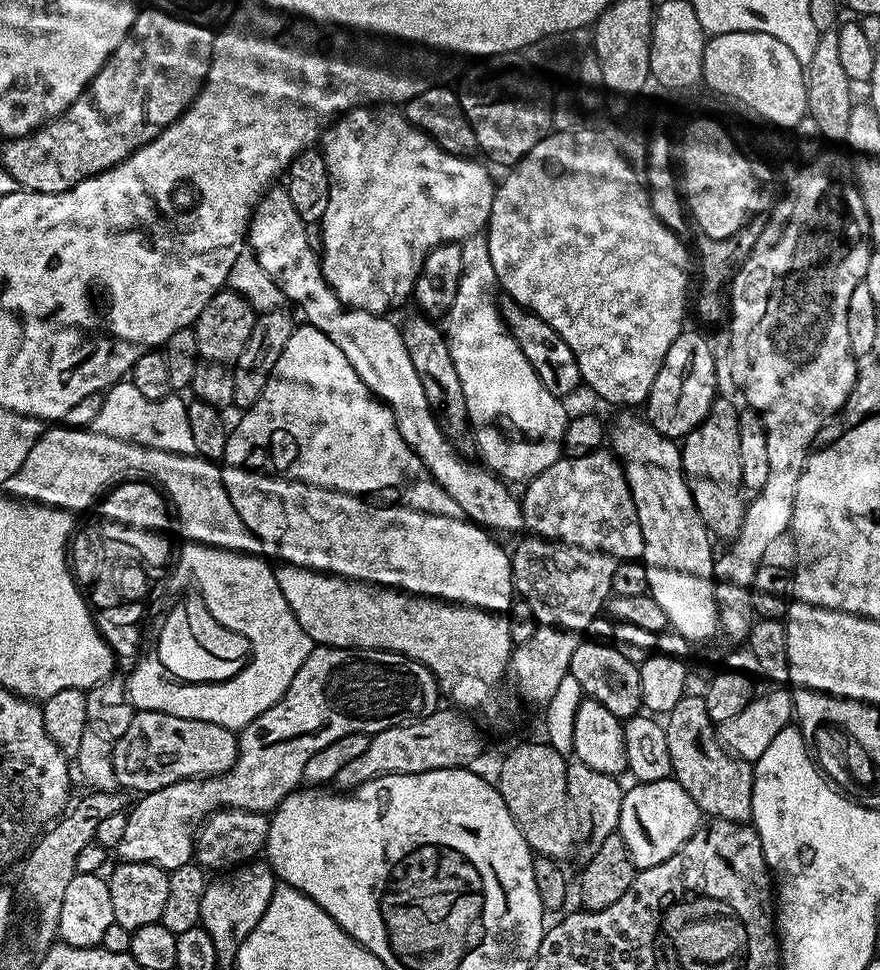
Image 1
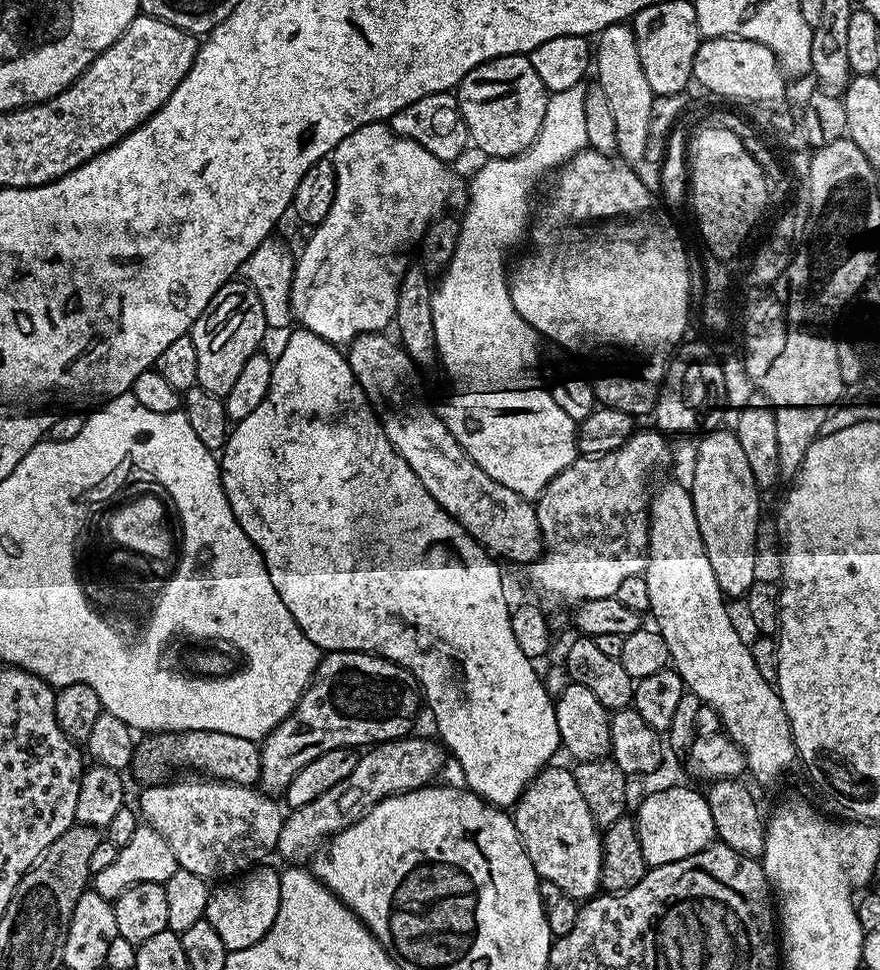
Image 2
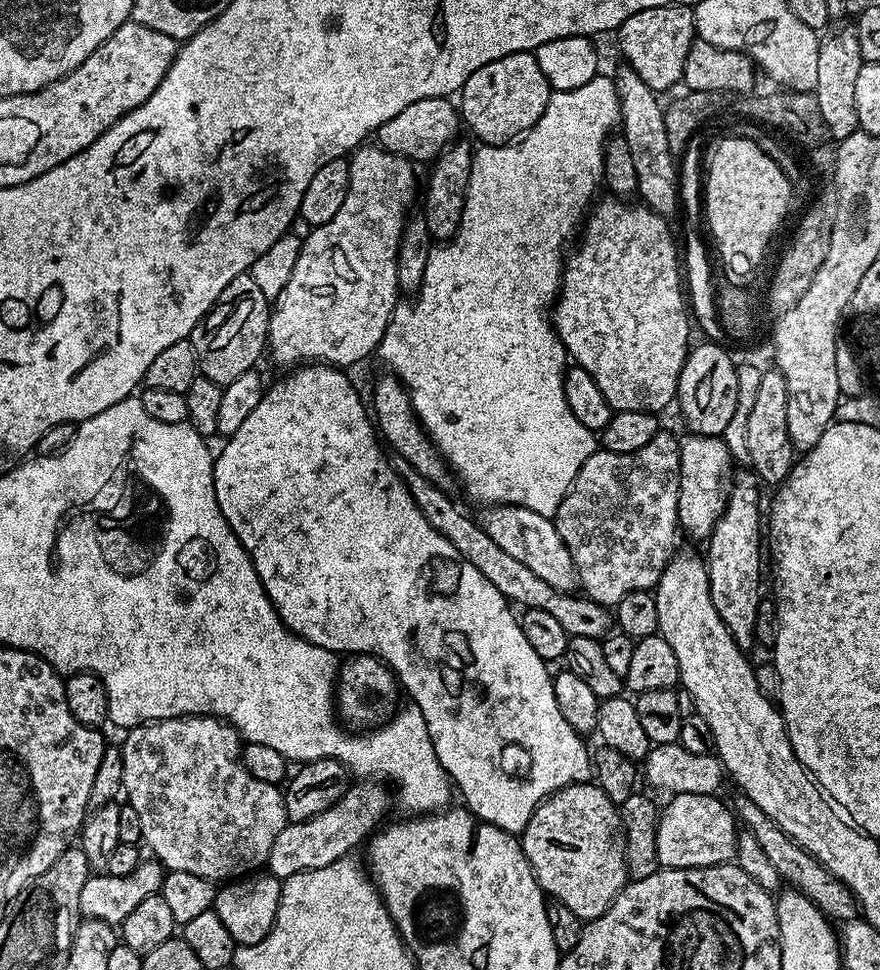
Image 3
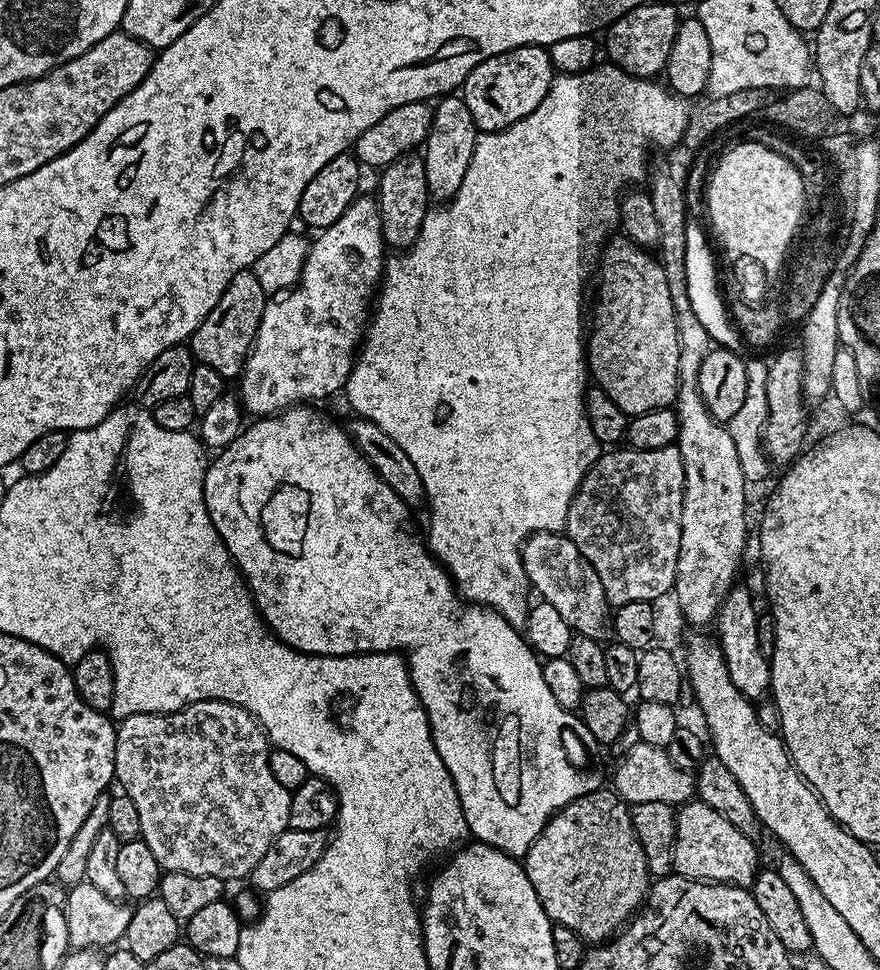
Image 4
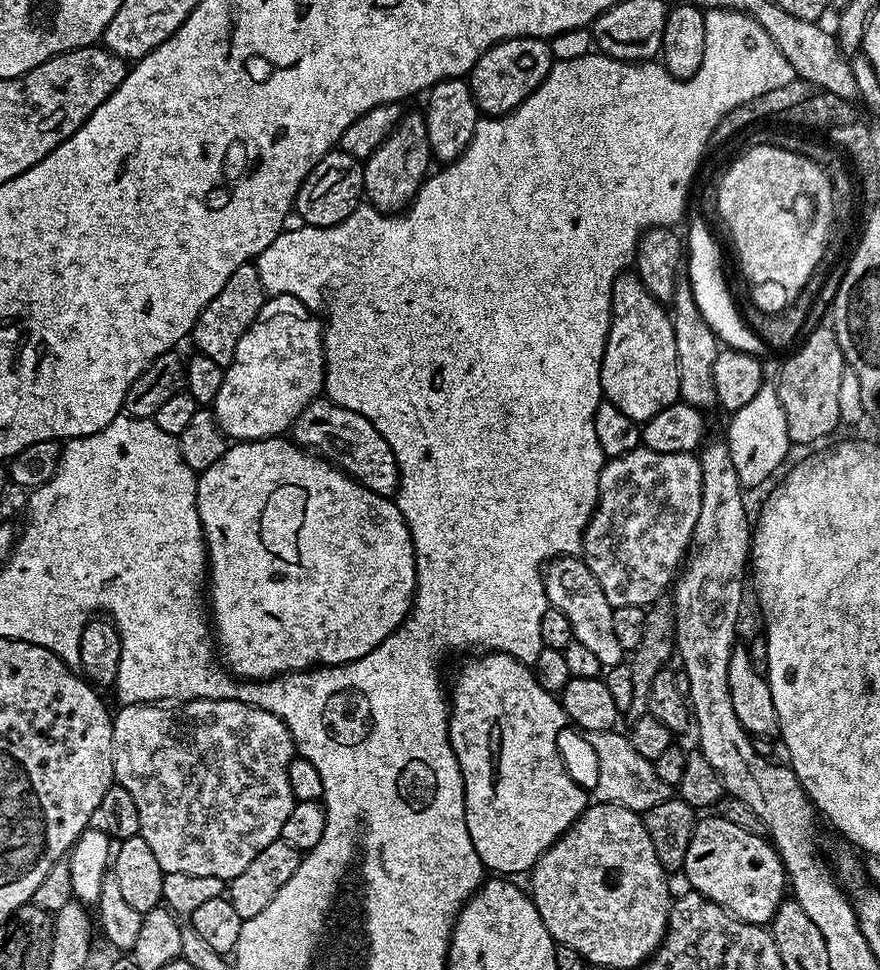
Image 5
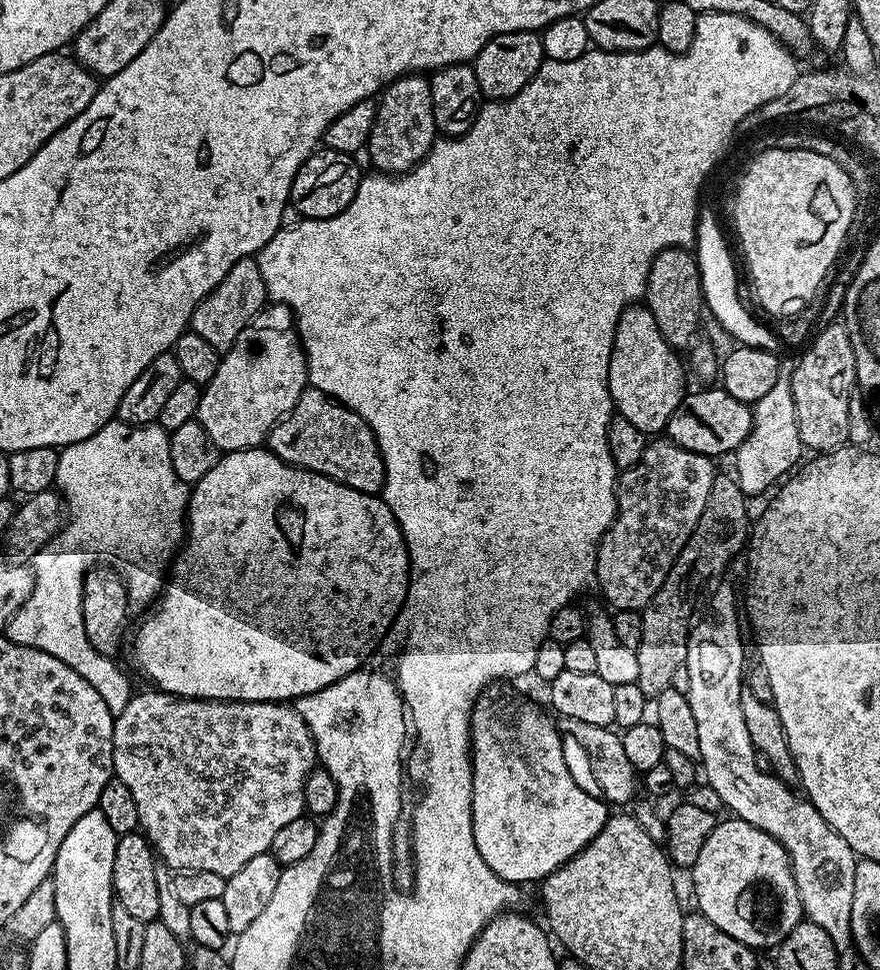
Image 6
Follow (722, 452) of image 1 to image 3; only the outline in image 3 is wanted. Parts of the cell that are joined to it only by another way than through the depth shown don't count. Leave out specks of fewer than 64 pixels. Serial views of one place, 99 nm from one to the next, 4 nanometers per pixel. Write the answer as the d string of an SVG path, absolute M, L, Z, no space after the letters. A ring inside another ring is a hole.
M737 471L731 477L728 501L724 507L724 513L718 518L712 535L706 541L706 547L708 547L708 556L706 555L708 581L710 582L710 598L714 602L714 610L718 610L718 618L722 618L726 630L730 630L730 634L734 638L736 645L745 650L751 649L750 646L753 647L756 639L758 606L762 599L762 593L760 593L760 548L762 552L762 512L760 516L761 485L758 483L758 477L755 471L747 471Z

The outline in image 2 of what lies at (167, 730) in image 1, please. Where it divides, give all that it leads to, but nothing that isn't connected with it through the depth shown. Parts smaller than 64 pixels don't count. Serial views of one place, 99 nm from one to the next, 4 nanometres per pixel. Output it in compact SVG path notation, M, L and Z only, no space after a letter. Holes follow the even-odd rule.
M194 730L193 732L157 732L143 737L144 740L135 745L132 753L131 771L136 771L136 776L144 782L156 782L167 768L177 764L180 768L193 768L193 773L203 774L205 777L222 780L230 784L243 784L252 786L259 781L262 770L262 758L260 757L260 744L250 738L238 738L235 734L222 734L221 732L207 732L206 730Z

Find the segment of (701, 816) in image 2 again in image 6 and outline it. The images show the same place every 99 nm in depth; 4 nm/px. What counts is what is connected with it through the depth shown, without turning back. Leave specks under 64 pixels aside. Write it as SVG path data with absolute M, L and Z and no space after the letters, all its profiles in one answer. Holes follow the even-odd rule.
M735 818L721 819L710 830L710 838L706 838L702 851L698 854L698 862L690 870L692 888L696 891L696 904L699 915L705 916L718 930L738 938L740 942L753 950L760 948L775 949L788 937L790 930L805 919L802 898L798 898L798 886L794 882L794 874L790 866L790 858L786 850L770 834L758 830L758 826L750 826L750 822Z

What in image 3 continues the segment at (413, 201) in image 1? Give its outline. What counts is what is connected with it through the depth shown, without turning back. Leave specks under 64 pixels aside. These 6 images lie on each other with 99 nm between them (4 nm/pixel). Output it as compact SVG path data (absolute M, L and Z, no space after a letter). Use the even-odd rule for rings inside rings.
M361 146L351 153L348 160L348 189L346 190L346 199L338 209L338 214L330 218L330 222L318 224L313 227L312 233L307 236L300 245L300 253L292 267L290 278L286 286L278 294L278 298L271 305L268 318L268 343L267 351L272 352L272 360L276 364L292 364L288 366L300 366L305 362L319 362L322 364L331 364L341 370L348 370L351 364L356 364L359 360L364 360L368 355L375 353L382 342L382 334L386 334L386 326L390 322L392 312L398 303L398 278L396 277L396 263L398 262L398 242L400 234L404 229L404 221L409 215L408 207L412 204L412 199L417 199L418 184L416 188L416 172L413 161L405 160L403 156L396 156L392 152L386 151L379 146Z

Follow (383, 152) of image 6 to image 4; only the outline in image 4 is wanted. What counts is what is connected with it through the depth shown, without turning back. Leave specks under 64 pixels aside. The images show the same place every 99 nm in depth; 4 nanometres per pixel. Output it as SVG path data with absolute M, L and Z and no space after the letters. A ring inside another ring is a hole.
M423 155L400 156L386 167L379 169L380 181L376 184L374 199L380 211L384 243L392 250L407 250L418 238L422 222L430 211L430 197L426 182L426 166Z

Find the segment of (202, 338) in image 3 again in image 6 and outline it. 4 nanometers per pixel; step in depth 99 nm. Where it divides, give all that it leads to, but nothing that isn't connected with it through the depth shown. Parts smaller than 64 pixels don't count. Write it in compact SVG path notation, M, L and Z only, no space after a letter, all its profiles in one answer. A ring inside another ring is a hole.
M252 258L234 262L226 278L222 278L216 289L198 302L198 306L192 312L191 331L202 334L202 338L206 338L210 346L226 350L236 341L238 334L242 334L244 327L264 311L268 299L269 294L262 282L259 263Z

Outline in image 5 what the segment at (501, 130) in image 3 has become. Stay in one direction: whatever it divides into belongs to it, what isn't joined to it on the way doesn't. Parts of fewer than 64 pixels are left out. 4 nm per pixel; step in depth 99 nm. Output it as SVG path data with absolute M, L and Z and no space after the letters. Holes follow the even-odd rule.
M519 36L495 44L478 58L470 73L472 97L476 99L477 108L488 116L505 116L513 112L523 100L530 98L530 94L534 94L534 90L538 90L553 63L551 43L539 36Z

